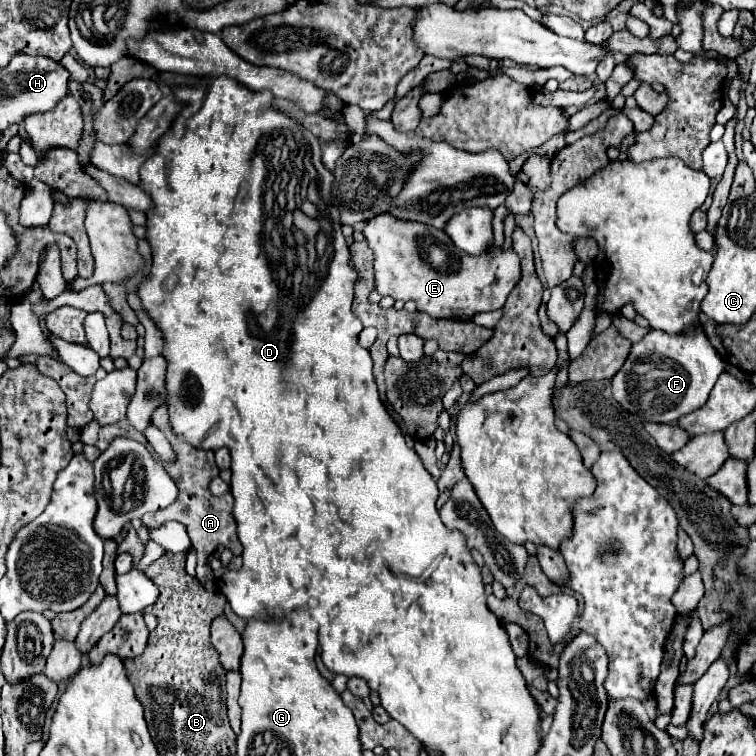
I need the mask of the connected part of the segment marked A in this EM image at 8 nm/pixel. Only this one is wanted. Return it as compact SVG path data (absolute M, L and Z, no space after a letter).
M159 407L155 413L153 413L153 421L151 421L157 429L161 429L165 433L165 437L169 439L169 443L173 445L175 453L177 453L177 463L173 465L165 465L165 469L169 471L169 475L173 477L173 481L177 483L179 487L179 497L173 505L161 509L161 511L155 511L155 513L147 513L143 517L143 525L147 527L161 527L165 521L179 521L187 527L187 533L191 537L191 545L197 549L197 577L199 581L207 587L207 589L217 589L217 579L213 577L213 571L211 571L211 565L207 561L207 557L219 547L227 547L231 549L235 555L241 555L243 553L243 547L239 543L239 537L237 537L237 525L235 525L235 519L231 515L231 509L233 509L233 495L231 493L225 493L221 497L215 497L211 495L209 491L209 483L215 475L219 475L219 467L215 465L215 459L213 459L213 451L211 449L193 449L191 443L179 439L173 429L171 429L171 423L169 423L169 413L167 413L167 407Z

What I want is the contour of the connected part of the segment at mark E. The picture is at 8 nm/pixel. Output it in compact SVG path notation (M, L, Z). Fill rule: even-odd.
M389 213L369 219L363 227L363 235L375 257L375 289L381 295L389 295L399 301L415 301L419 311L429 313L435 319L471 319L479 311L501 309L511 289L521 279L519 257L513 249L503 251L491 247L489 253L481 253L479 257L463 253L463 259L459 259L459 249L443 231L417 221L401 221ZM421 237L441 247L447 253L447 263L433 267L429 255L417 243Z

